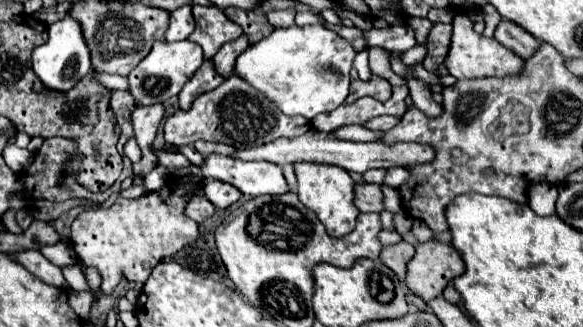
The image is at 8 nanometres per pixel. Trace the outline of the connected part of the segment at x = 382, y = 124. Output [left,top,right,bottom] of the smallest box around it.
[363,116,399,132]

